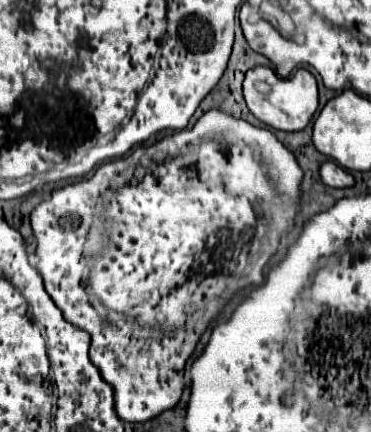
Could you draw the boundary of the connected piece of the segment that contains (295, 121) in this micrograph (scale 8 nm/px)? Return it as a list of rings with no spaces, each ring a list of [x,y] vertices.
[[[256,66],[246,72],[244,84],[244,100],[248,104],[248,110],[266,126],[274,130],[286,130],[286,132],[298,132],[306,128],[314,112],[318,110],[318,86],[316,78],[306,70],[298,68],[288,78],[280,78],[274,68],[270,66]]]

